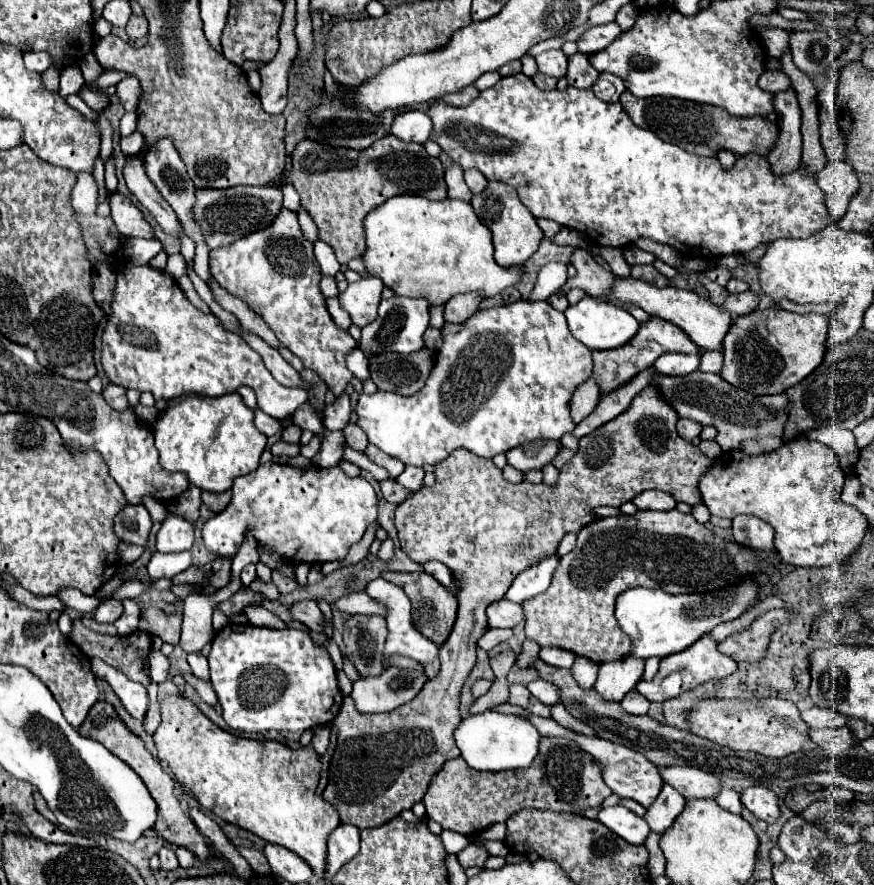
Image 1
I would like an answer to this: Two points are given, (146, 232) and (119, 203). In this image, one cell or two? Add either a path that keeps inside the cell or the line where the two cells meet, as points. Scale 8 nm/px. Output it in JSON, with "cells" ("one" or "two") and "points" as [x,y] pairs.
{"cells":"one","points":[[128,221]]}

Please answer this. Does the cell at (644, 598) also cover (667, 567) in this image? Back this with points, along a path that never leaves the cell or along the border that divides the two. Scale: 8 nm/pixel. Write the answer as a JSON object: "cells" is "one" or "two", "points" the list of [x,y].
{"cells":"two","points":[[624,632],[620,629],[615,616],[616,599],[624,591],[645,587],[663,589],[674,595],[697,594]]}

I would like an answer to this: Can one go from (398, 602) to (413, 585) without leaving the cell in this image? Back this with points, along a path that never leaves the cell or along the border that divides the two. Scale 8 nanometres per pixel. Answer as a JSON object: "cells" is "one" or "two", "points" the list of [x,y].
{"cells":"two","points":[[386,581],[401,587],[406,592],[408,599],[411,601],[411,618],[414,627],[422,635],[425,635],[430,641],[434,641],[439,646]]}

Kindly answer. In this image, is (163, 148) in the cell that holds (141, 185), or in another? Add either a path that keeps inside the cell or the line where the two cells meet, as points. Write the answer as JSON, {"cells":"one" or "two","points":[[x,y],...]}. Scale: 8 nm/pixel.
{"cells":"two","points":[[140,156],[144,162],[146,175],[154,183],[156,189],[160,191],[162,197],[170,204],[170,207],[174,209],[182,227]]}

